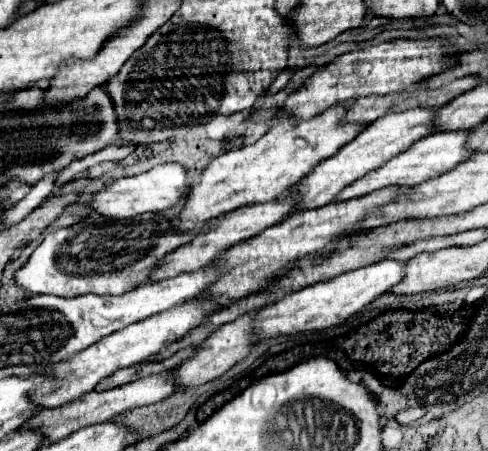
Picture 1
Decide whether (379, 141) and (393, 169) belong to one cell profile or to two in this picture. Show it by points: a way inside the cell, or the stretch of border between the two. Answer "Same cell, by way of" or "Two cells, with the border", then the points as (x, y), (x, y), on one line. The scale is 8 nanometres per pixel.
Two cells, with the border (355, 180), (359, 180), (368, 172), (376, 170), (376, 168), (385, 164), (394, 156), (399, 156), (408, 148), (423, 140)

